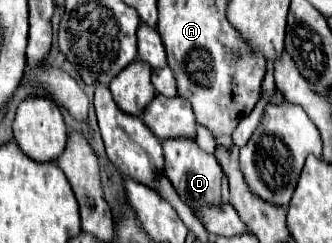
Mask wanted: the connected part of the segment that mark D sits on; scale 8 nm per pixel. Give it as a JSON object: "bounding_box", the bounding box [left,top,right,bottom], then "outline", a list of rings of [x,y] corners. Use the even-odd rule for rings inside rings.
{"bounding_box":[163,139,223,209],"outline":[[[165,139],[163,141],[163,153],[165,153],[165,175],[169,177],[171,185],[179,193],[179,197],[185,201],[187,207],[201,209],[221,203],[221,181],[223,171],[213,153],[205,153],[195,139]]]}

